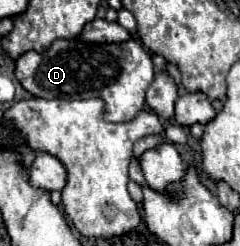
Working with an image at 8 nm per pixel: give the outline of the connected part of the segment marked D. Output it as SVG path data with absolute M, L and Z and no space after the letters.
M130 38L124 44L90 44L84 40L56 40L44 54L34 50L22 54L16 62L16 78L24 90L36 98L62 98L62 100L84 100L84 98L102 98L106 104L106 120L128 122L132 120L146 104L146 90L154 80L152 58L144 46Z

